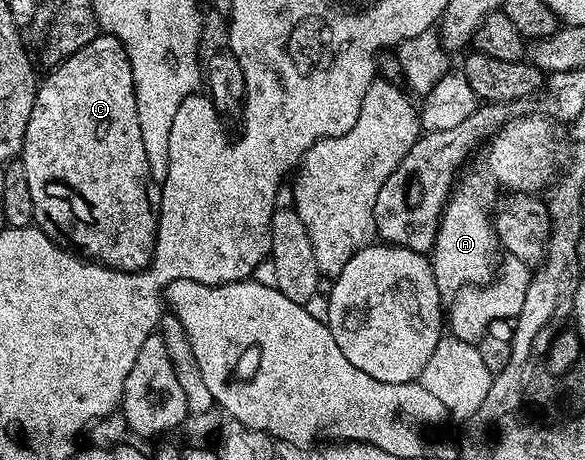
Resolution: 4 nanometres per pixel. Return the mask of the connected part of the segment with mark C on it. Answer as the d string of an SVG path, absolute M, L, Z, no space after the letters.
M98 34L94 40L87 42L87 46L83 46L83 50L75 50L71 58L61 61L50 72L53 73L46 80L44 77L37 85L35 106L31 110L31 122L27 122L27 134L19 157L21 165L27 170L27 186L31 189L33 224L62 248L68 248L98 264L106 264L120 272L139 272L148 268L153 261L153 251L157 245L161 189L147 166L147 150L143 150L143 133L139 131L139 110L135 102L131 62L127 58L127 50L123 50L119 38Z

